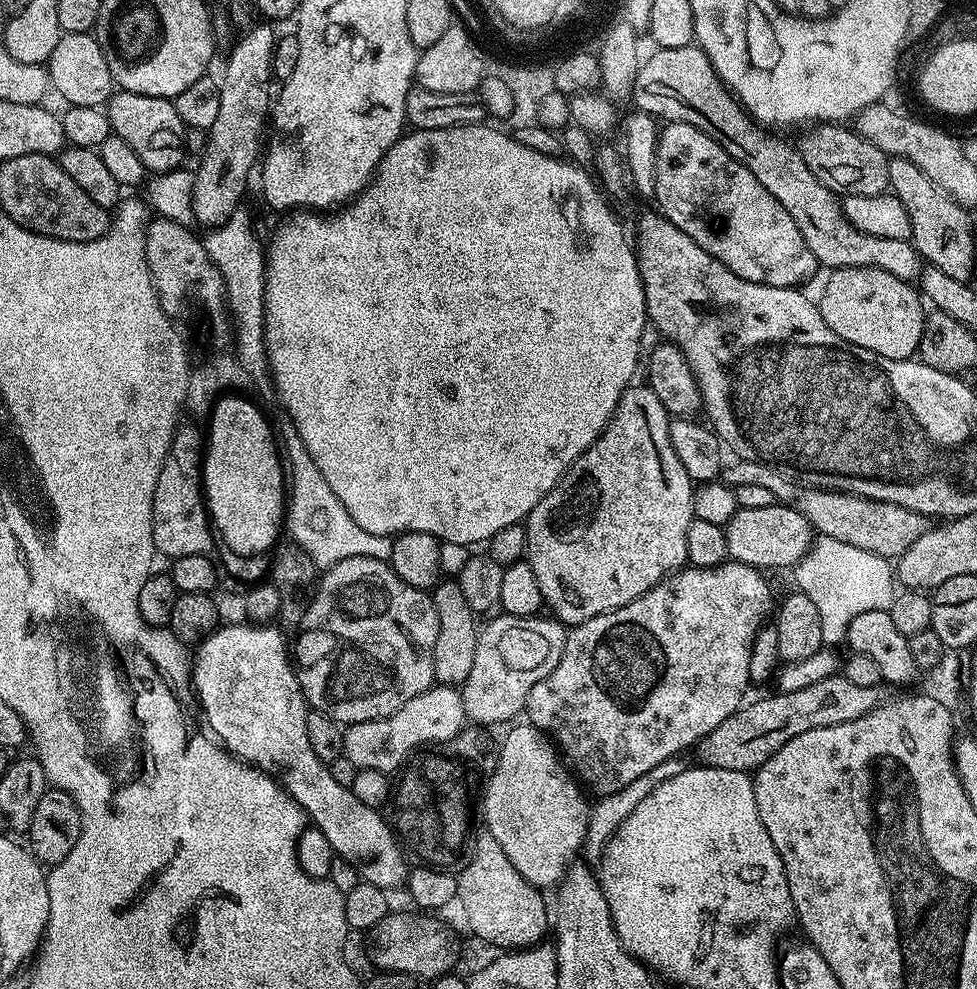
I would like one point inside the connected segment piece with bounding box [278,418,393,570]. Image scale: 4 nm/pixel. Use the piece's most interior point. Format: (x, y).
(315, 515)

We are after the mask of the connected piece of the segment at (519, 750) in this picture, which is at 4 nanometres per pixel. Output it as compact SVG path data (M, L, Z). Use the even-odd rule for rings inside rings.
M521 722L517 728L512 728L505 734L504 741L499 741L496 768L482 792L484 820L488 823L485 824L486 831L496 839L498 846L502 846L502 850L506 850L506 858L510 858L514 870L518 870L518 874L522 874L526 882L538 889L547 890L548 887L551 889L559 885L565 870L577 859L578 853L584 847L590 804L589 801L584 801L579 787L581 785L566 767L553 741L540 729Z

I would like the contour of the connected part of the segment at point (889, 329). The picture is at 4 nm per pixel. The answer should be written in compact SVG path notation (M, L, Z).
M833 268L827 275L818 307L826 326L838 338L891 360L917 355L926 308L921 293L911 283L877 268Z

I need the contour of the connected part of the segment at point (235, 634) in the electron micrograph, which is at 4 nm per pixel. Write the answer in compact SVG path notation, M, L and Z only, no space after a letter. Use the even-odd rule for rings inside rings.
M245 622L246 624L228 624L217 627L199 641L200 648L190 660L190 684L194 696L200 699L200 708L204 711L207 731L238 760L259 768L272 779L279 782L304 809L305 817L326 834L333 853L341 860L348 860L356 868L361 881L373 884L385 890L393 890L405 883L410 871L406 857L400 850L400 843L392 832L392 826L377 809L362 806L354 798L351 787L331 772L329 765L314 754L310 746L310 734L306 734L306 722L310 705L300 689L300 679L290 659L290 644L284 641L285 633L279 627L271 628L271 623Z

